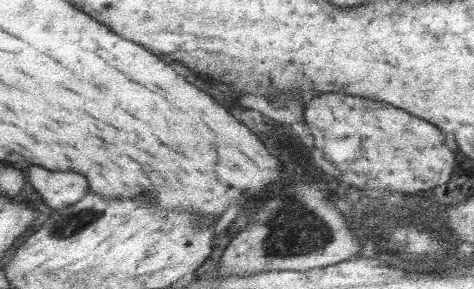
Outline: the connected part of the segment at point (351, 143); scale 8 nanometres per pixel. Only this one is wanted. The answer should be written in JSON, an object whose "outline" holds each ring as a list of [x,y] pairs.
{"outline":[[[321,94],[307,104],[305,122],[315,136],[315,148],[319,148],[325,154],[325,160],[329,160],[339,170],[343,182],[351,182],[359,188],[379,188],[387,192],[413,194],[441,186],[451,178],[455,156],[445,146],[441,132],[433,124],[397,110],[395,106],[383,106],[381,102],[351,98],[347,94]]]}

